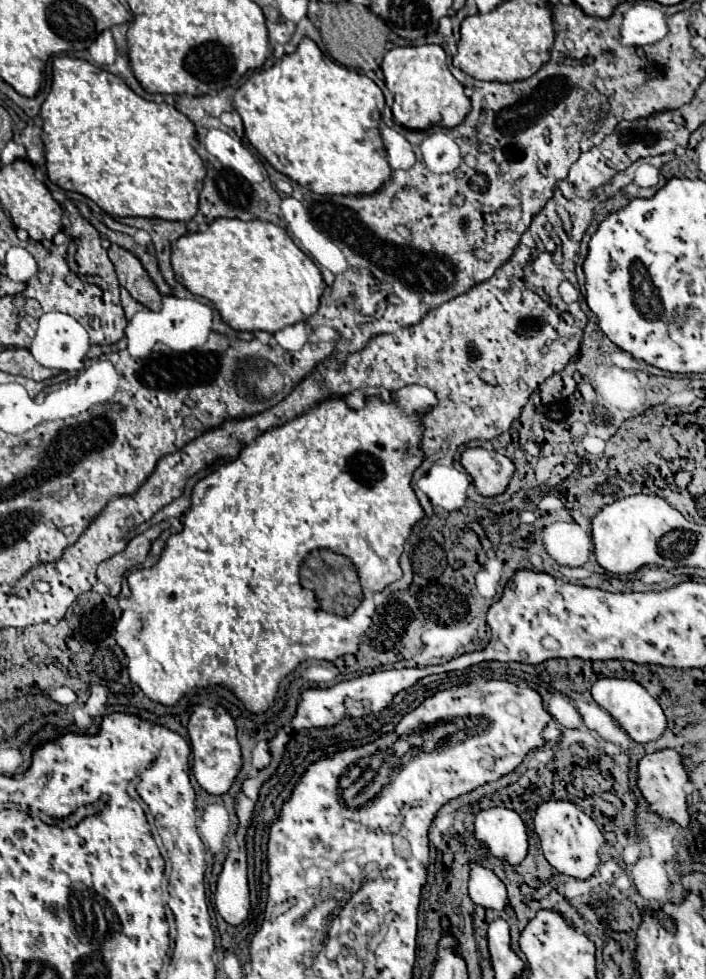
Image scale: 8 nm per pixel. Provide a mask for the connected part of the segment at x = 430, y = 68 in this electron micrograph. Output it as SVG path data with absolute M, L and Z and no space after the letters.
M437 44L393 48L383 56L381 70L385 74L385 86L393 95L391 110L395 124L409 130L427 130L429 124L455 128L459 126L469 110L471 100L463 92L463 84L447 68L447 56Z

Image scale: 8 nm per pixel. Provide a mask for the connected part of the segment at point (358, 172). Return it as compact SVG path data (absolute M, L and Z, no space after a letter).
M303 38L297 46L297 52L293 54L287 54L283 56L279 62L275 62L269 70L261 70L261 72L255 72L237 92L235 92L235 110L239 112L243 124L245 124L245 136L247 140L253 144L253 148L281 174L289 176L291 180L295 180L297 184L301 186L309 186L313 192L317 194L371 194L371 192L377 192L391 176L391 166L385 158L385 148L383 148L383 142L381 142L381 134L379 134L379 122L381 122L381 110L385 107L385 98L381 88L371 80L367 78L365 74L357 72L357 70L351 70L351 68L345 68L341 64L337 64L335 60L331 60L329 56L325 56L319 46L311 40L311 38Z

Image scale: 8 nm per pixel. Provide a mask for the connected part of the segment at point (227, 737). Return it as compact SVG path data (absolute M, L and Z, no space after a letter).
M193 706L189 716L189 738L193 752L193 774L201 788L209 794L225 794L241 768L241 752L237 744L237 726L225 706Z

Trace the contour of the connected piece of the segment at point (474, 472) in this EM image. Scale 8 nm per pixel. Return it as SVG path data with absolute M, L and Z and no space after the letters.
M485 448L465 450L461 454L461 466L471 474L481 496L503 494L515 472L515 466L507 456Z

